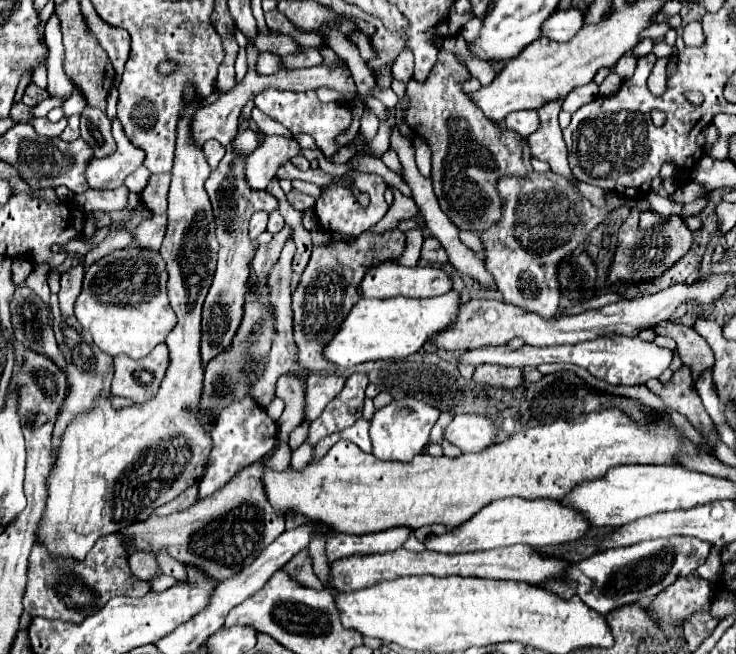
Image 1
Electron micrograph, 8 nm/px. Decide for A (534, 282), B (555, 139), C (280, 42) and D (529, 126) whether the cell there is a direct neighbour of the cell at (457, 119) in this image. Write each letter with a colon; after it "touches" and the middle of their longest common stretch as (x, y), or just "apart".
A: touches (500, 196)
B: touches (529, 146)
C: apart
D: touches (514, 129)

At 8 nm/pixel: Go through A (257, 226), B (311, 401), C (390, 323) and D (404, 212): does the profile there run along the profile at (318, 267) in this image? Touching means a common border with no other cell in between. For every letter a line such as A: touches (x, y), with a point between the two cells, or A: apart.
A: apart
B: touches (320, 372)
C: touches (335, 333)
D: touches (383, 231)

